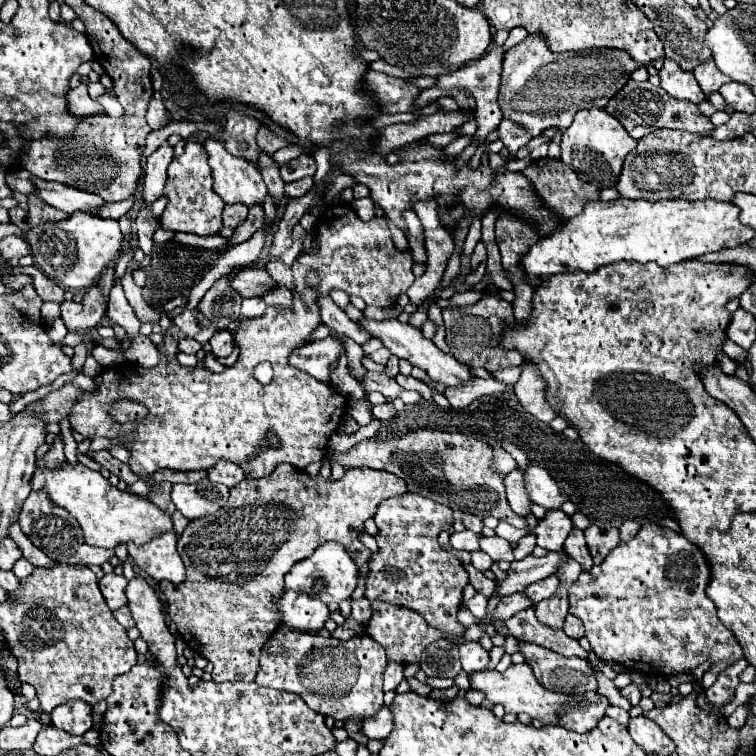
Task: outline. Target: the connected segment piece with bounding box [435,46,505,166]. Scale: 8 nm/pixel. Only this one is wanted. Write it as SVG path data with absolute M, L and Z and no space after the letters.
M495 46L491 48L487 54L483 54L481 58L477 58L475 62L469 62L467 66L463 66L461 70L455 70L453 74L443 74L441 78L437 78L435 82L435 88L445 88L445 90L451 90L451 88L465 88L473 94L473 98L477 100L477 132L473 134L471 138L471 144L457 156L457 166L461 166L461 162L469 162L471 156L475 154L475 150L485 142L487 134L493 132L499 122L503 120L501 116L501 110L497 106L497 92L499 92L499 74L501 74L501 60L503 60L503 54L505 54L505 48L503 46Z

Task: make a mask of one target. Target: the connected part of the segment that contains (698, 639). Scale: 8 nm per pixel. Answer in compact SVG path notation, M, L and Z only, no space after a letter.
M643 524L635 538L621 542L601 564L589 572L581 572L569 588L569 612L579 616L585 626L585 638L591 650L601 660L615 660L621 666L647 676L671 676L677 672L691 672L701 662L711 660L739 660L743 648L735 634L717 620L717 608L707 596L707 584L711 580L711 566L699 546L689 542L681 532L667 530L657 524Z

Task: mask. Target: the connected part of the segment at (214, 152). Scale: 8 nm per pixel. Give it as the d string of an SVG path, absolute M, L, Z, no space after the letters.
M205 138L203 146L209 154L209 166L213 170L213 190L223 198L225 204L263 204L267 186L255 164L229 154L223 140Z

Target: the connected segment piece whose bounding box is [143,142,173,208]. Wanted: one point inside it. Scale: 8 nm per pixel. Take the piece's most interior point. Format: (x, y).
(154, 180)

